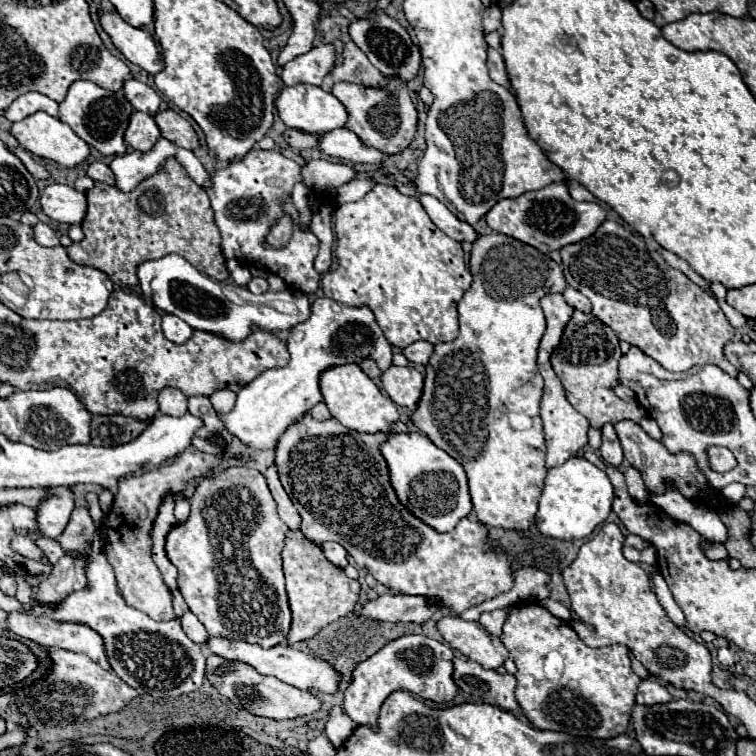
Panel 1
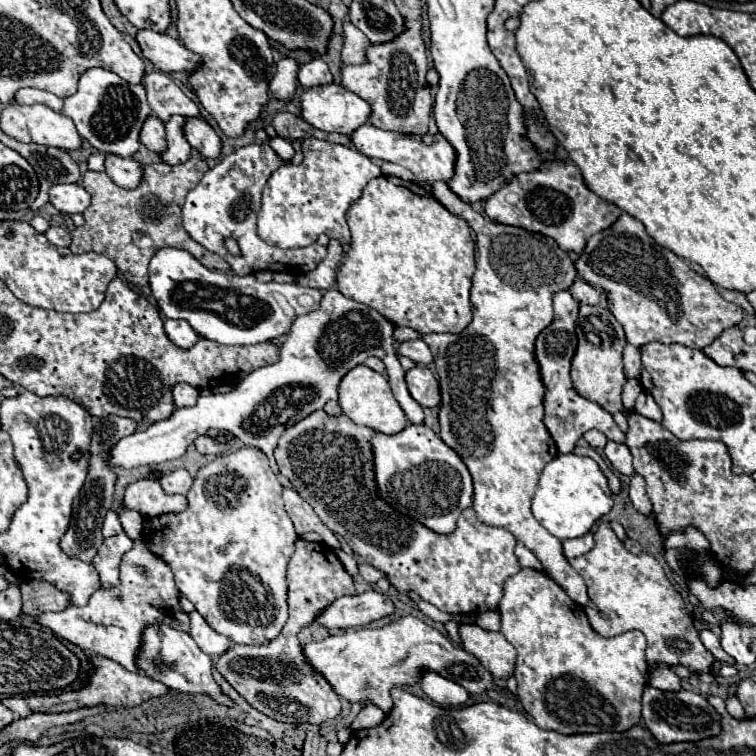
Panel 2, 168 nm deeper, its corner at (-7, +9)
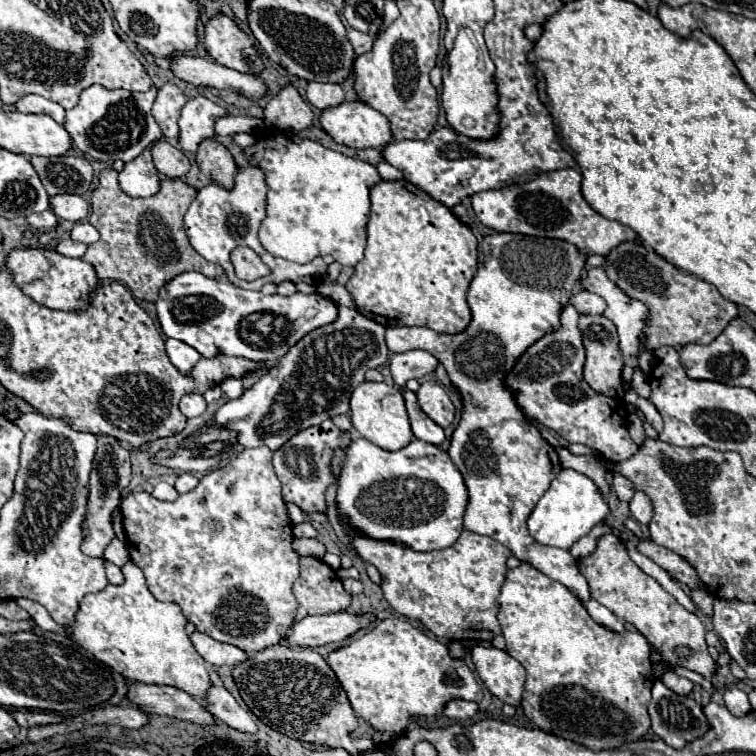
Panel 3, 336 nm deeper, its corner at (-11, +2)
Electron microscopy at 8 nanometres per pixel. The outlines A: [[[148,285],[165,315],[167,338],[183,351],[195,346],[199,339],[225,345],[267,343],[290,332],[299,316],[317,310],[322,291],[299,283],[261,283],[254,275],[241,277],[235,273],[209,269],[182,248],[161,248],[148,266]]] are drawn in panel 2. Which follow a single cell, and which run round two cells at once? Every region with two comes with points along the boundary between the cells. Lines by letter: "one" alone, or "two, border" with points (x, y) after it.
A: two, border (167, 319), (184, 320), (200, 338)

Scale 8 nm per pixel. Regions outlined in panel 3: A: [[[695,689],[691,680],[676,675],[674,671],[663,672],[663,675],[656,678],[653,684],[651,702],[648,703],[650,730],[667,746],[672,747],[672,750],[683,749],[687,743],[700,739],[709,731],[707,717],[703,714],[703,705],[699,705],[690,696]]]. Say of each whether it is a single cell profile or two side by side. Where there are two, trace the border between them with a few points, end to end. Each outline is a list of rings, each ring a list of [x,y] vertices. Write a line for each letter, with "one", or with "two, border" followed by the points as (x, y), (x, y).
A: two, border (660, 678), (675, 693), (689, 696)

